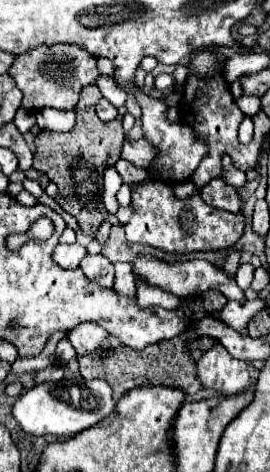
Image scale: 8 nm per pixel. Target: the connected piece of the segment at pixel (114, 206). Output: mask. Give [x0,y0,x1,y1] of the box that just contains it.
[101,166,123,214]

